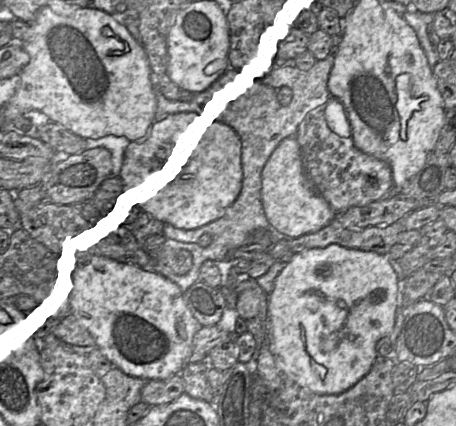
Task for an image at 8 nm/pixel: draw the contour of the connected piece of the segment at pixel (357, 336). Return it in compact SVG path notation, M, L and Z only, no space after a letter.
M330 244L324 248L313 248L292 255L286 266L274 282L274 288L268 294L268 316L271 322L269 349L288 375L301 387L319 395L337 395L354 386L371 370L377 358L377 343L384 337L389 337L396 320L396 310L399 305L400 278L395 271L395 264L387 255L372 251L362 251Z

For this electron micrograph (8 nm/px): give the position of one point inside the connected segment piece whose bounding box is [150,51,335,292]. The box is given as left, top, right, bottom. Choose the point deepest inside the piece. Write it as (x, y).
(252, 111)

